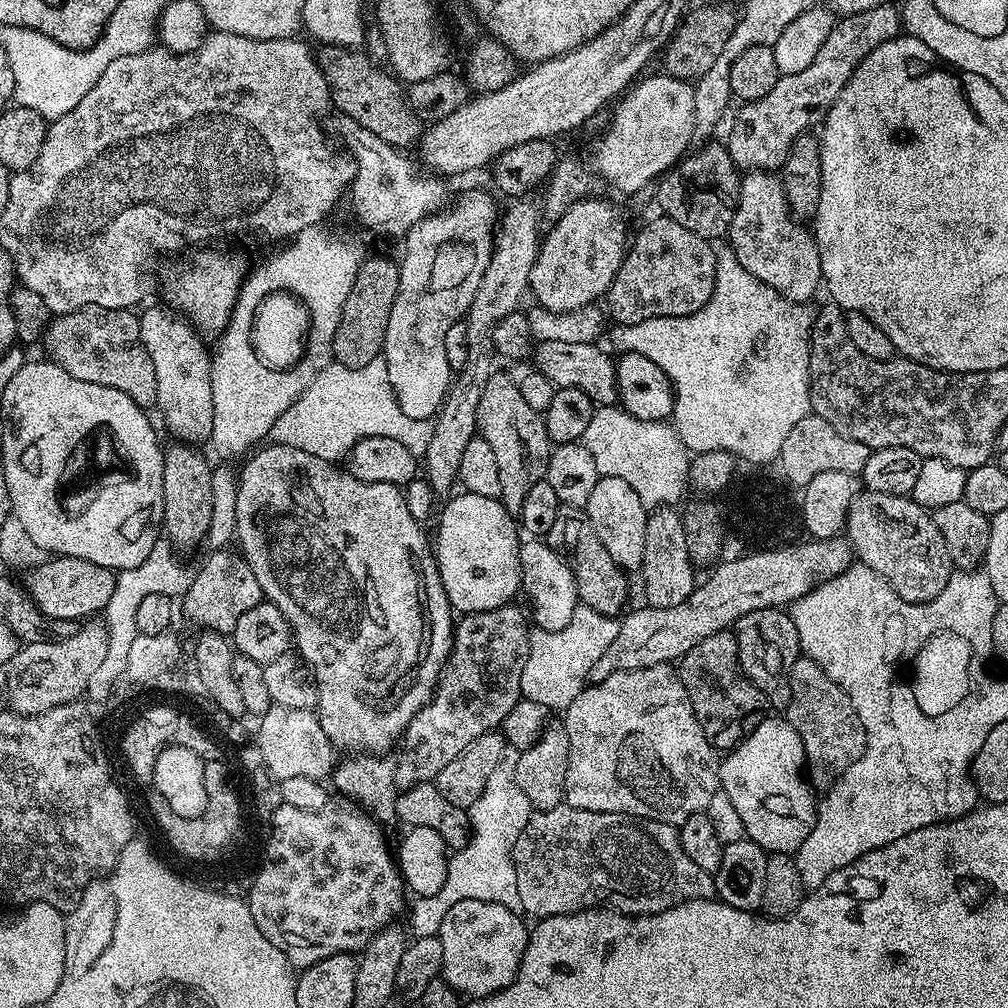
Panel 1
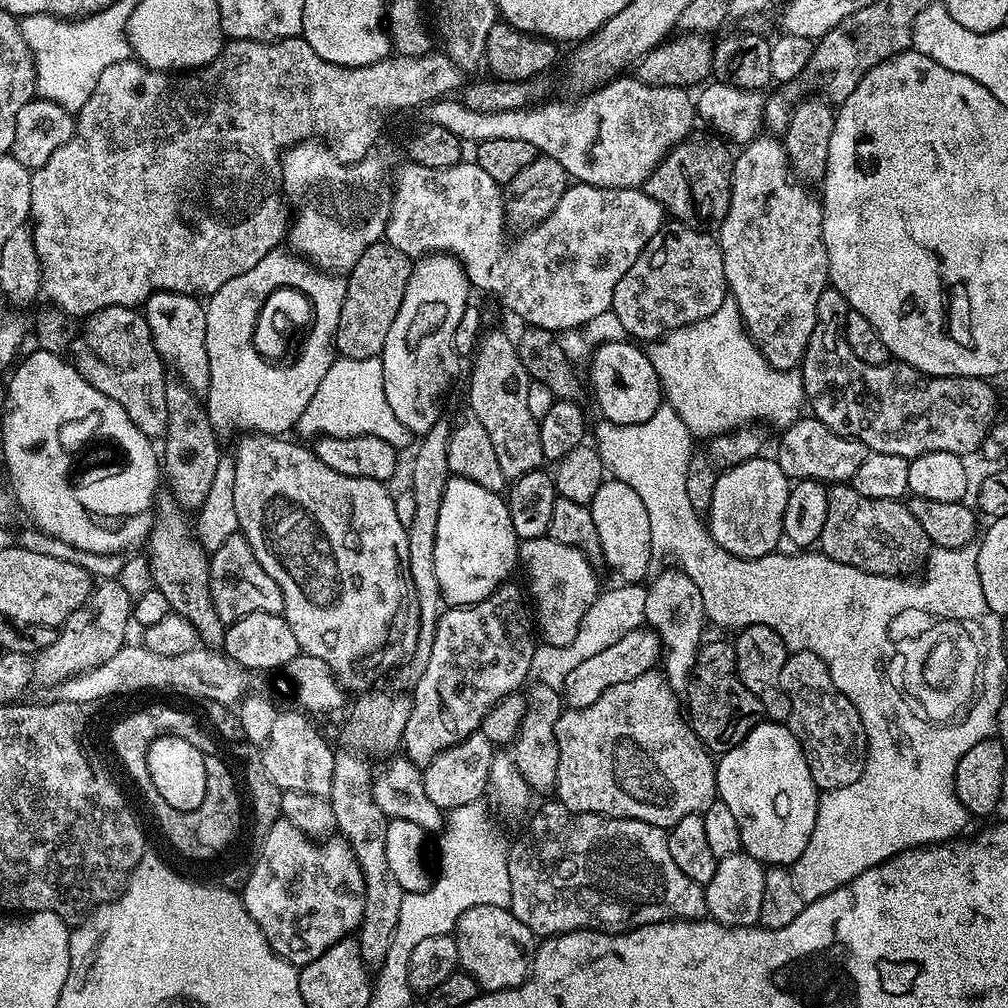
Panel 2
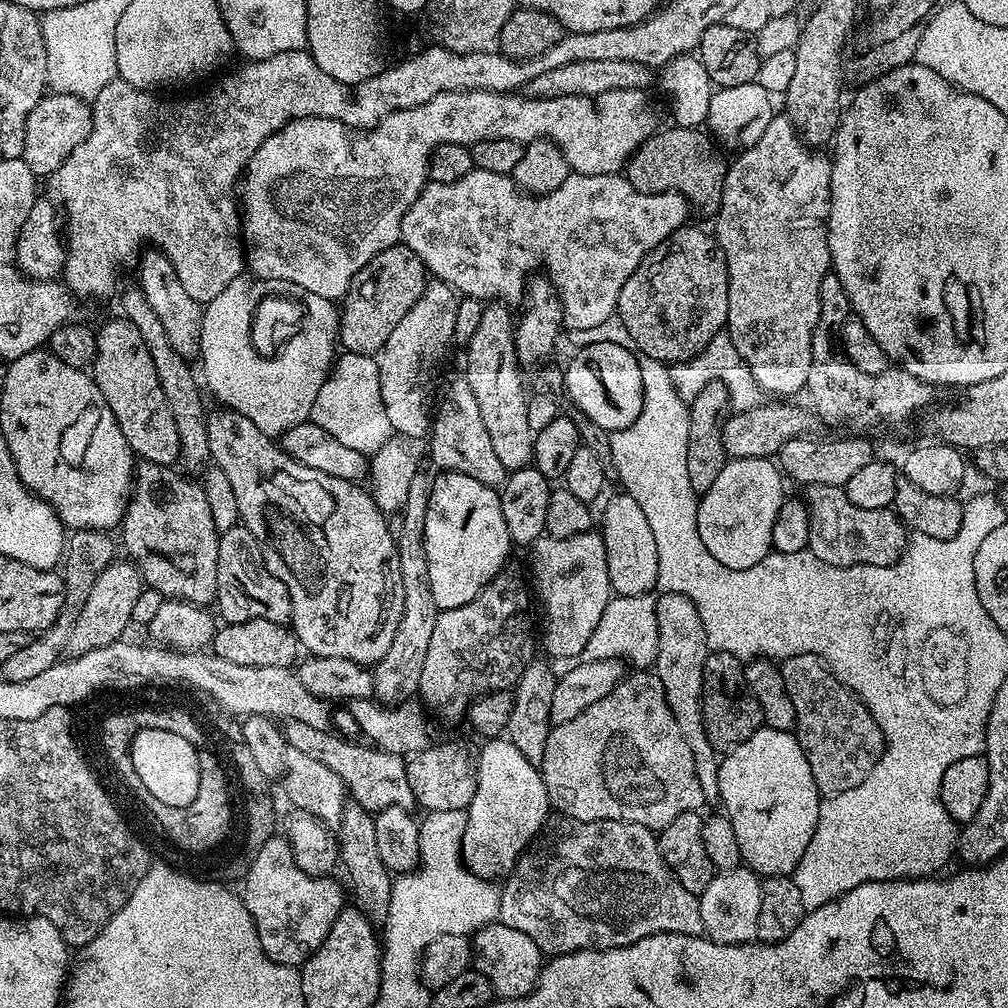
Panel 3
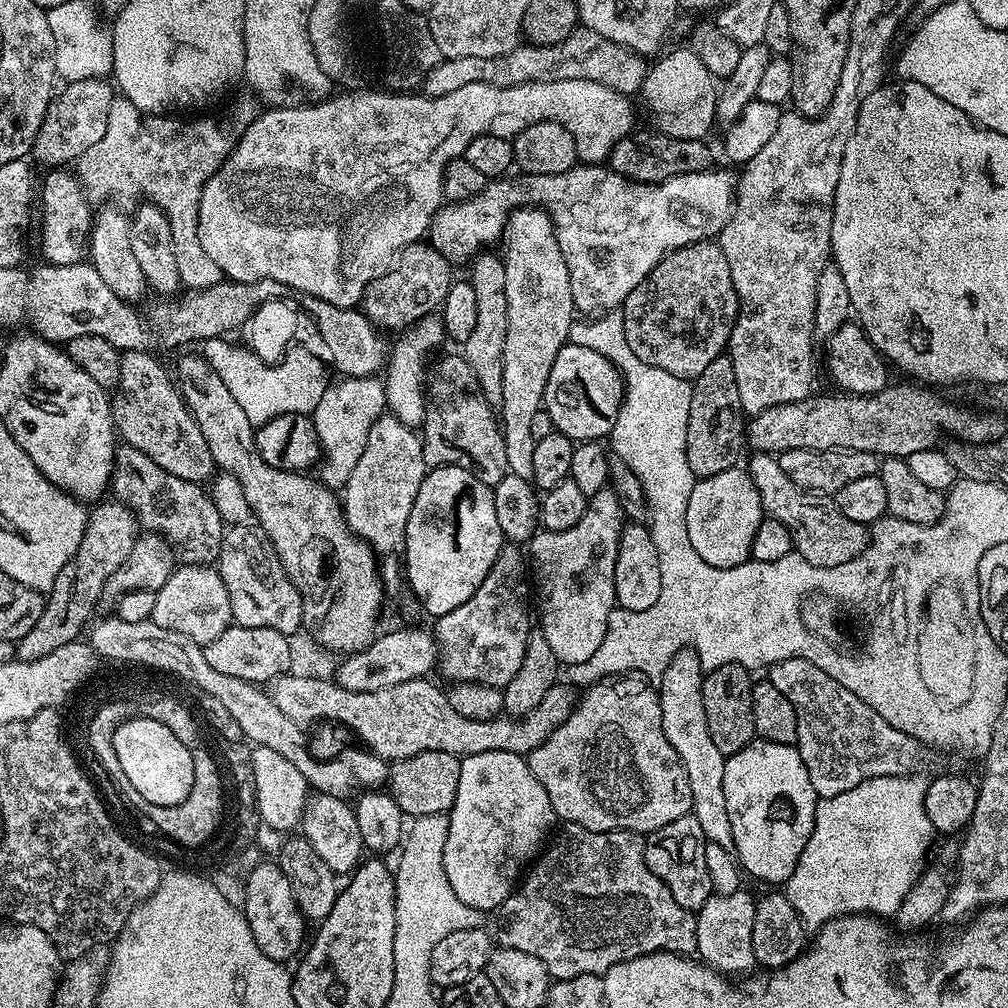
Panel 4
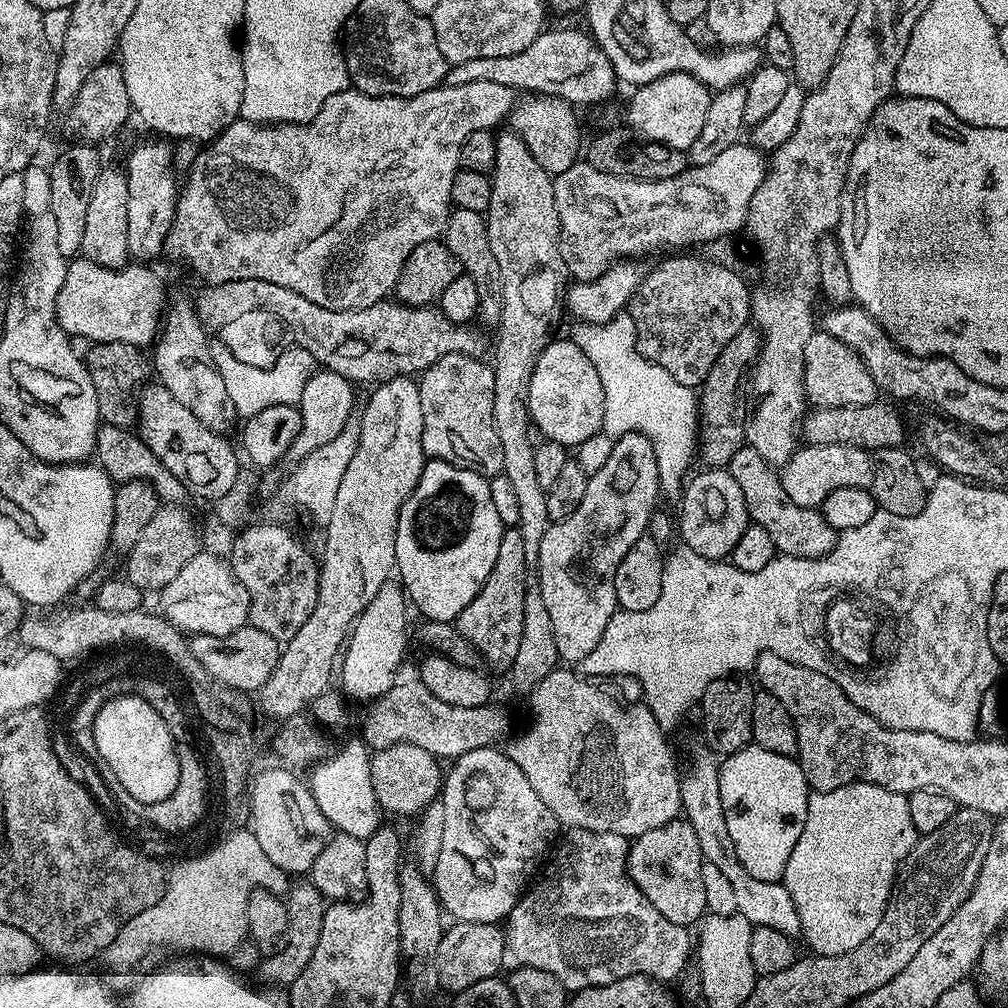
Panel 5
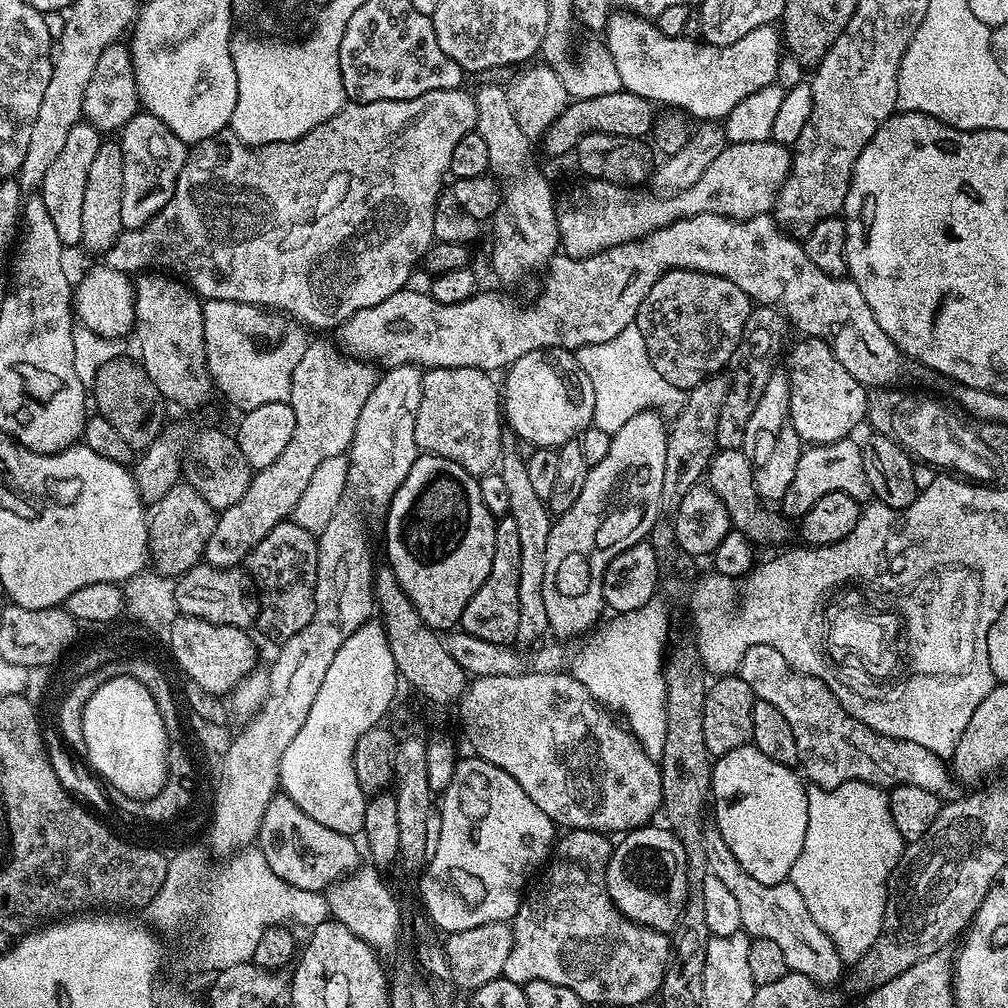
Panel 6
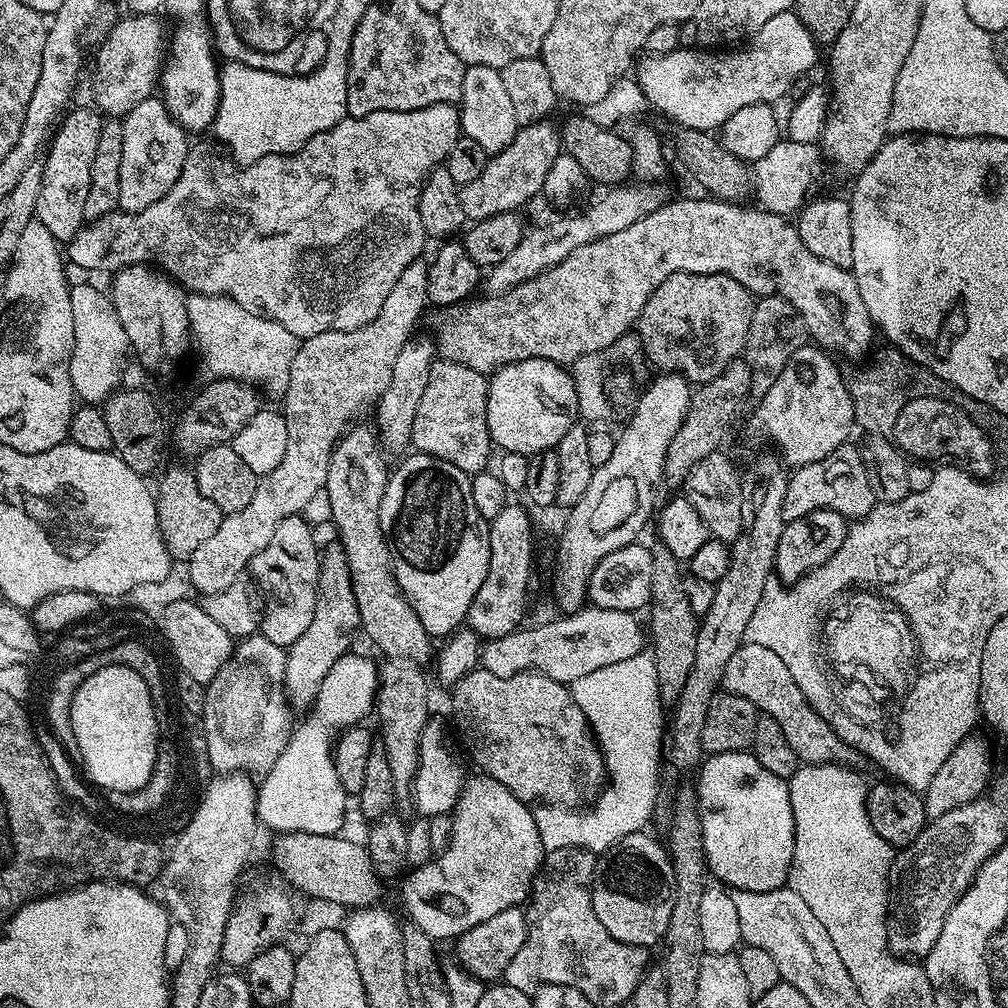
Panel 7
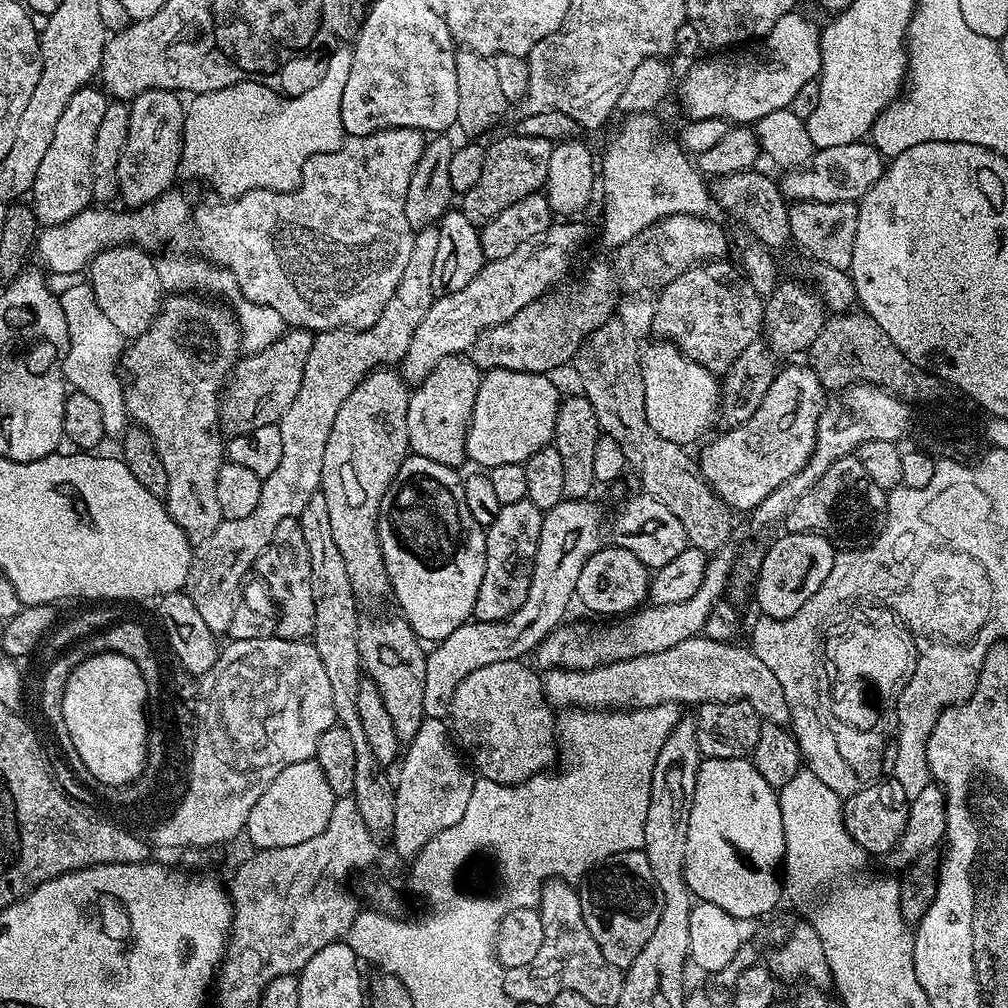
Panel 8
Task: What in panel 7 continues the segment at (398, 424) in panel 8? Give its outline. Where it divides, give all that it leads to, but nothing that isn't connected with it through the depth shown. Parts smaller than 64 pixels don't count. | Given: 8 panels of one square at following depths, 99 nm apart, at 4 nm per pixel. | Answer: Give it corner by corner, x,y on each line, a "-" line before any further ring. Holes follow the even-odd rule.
359,424
349,427
332,451
324,483
332,511
330,524
336,527
340,549
346,554
362,632
388,655
389,661
424,666
428,659
433,659
434,640
422,622
418,622
414,606
410,606
406,594
402,594
398,586
392,569
392,549
380,525
380,503
388,485
390,468
384,465
385,453
377,433
369,425
368,429

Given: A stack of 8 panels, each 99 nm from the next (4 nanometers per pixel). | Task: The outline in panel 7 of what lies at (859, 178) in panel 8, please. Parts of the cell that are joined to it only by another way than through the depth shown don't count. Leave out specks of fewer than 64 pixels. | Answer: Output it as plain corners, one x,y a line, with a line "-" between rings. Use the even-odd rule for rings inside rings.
784,138
750,168
750,188
756,192
755,203
765,212
785,218
799,213
809,199
808,191
816,180
816,171
822,165
822,154
816,144
803,144
-
808,196
808,197
807,197
-
793,212
793,214
791,213

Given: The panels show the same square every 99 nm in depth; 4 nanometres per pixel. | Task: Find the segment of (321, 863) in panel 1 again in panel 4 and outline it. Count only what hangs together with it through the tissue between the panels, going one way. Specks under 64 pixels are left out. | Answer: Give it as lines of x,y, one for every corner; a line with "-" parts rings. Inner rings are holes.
272,862
272,864
258,865
252,873
247,873
246,879
249,882
247,887
248,915
252,921
256,939
260,941
260,946
268,952
266,958
288,962
292,955
295,957
305,947
306,921
300,909
296,907
296,901
292,899
292,887
286,874
280,868
279,863

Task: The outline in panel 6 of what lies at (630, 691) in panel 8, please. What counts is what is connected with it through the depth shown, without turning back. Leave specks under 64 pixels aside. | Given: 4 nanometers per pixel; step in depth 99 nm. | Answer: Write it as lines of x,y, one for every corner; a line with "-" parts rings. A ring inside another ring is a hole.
750,646
750,650
741,655
738,675
750,686
757,700
770,702
770,706
775,706
786,722
790,722
794,743
798,745
799,771
809,781
812,779
815,787
836,788
839,784
860,780
885,790
897,784
922,786
922,790
937,794
947,790
950,768
941,757
912,742
894,740
867,728
846,712
836,694
821,680
797,672
773,646

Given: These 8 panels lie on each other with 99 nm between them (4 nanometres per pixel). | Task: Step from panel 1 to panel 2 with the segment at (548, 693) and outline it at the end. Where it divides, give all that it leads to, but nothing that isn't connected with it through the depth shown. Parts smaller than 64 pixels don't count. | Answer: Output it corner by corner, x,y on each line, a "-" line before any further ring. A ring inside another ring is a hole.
608,590
601,591
598,603
590,606
586,610
586,618
582,618
582,626
578,626
578,634
574,634
574,642
566,646
550,646
541,643
534,650
532,659
531,675
539,683
559,689
566,682
570,670
575,670
578,662
586,662
593,654
598,654
598,650
606,650
606,646
614,646
620,636
633,632
634,629
641,627
642,612
636,608
612,608
612,596

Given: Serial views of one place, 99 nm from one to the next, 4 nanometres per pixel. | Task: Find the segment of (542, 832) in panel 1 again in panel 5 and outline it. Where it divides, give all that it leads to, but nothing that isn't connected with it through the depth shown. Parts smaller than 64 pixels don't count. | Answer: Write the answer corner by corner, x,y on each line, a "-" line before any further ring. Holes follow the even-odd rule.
569,828
563,836
551,857
552,884
533,883
506,918
503,925
504,968
546,970
546,974
554,974
554,978
558,978
558,982
562,982
572,994
606,986
627,976
646,976
660,982
674,979
687,966
688,960
690,964
694,940
688,937
689,929
685,925
662,918
628,876
629,837
585,828

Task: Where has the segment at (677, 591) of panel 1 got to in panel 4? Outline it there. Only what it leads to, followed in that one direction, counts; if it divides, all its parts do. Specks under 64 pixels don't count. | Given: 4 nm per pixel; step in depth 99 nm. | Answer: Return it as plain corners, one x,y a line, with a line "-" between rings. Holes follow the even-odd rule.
691,650
680,652
672,659
670,666
666,666
658,681
662,730
670,746
674,746
678,758
684,764
692,795
691,815
698,818
698,823
704,831
704,839
709,844
731,849
730,814
726,810
726,794
722,790
726,757
722,754
722,750
718,750
718,746
714,746
714,738
710,738
710,726
706,722
706,706
702,702
704,677
700,659

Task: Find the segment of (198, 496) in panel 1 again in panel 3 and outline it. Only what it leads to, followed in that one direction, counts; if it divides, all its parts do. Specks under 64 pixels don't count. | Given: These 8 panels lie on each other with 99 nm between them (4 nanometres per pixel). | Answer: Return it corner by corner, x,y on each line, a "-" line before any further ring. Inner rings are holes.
132,286
119,293
120,308
123,319
128,320
134,326
138,326
138,332
142,334
142,340
146,342
146,350
150,350
150,358
154,358
154,370
158,370
158,382
162,382
162,394
166,394
166,402
170,402
170,414
174,414
174,426
178,426
178,438
180,439
179,463
185,469
200,468
210,460
210,442
208,441
208,412
204,408
204,400
200,397
202,384
192,373
192,368
185,357
180,356
174,346
170,346
170,338
166,338
166,328
162,326
162,320
154,310
150,310
150,302
146,302
144,292
138,286

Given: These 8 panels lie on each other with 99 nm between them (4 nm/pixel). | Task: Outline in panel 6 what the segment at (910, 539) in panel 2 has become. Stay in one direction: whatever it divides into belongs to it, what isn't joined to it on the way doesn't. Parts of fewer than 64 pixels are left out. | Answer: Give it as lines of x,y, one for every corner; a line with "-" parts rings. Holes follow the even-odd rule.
725,448
717,451
708,463
706,484
724,504
731,520
731,527
735,531
742,533
757,545
789,543
789,521
779,511
771,512
768,509
771,507
756,495
756,487
752,484
752,467
741,449

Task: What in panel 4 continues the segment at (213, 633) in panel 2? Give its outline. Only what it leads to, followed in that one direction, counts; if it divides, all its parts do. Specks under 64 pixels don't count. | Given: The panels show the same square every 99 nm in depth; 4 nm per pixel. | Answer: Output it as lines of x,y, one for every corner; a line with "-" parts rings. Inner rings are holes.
121,443
116,450
112,467
112,483
110,492
119,503
125,504
136,515
137,525
145,533
163,534
170,541
180,564
215,565
220,559
220,547
226,531
226,523
220,517
220,508
208,497
203,483
186,478
178,478
178,474
170,474
170,470
162,470
154,458
142,454
142,450
134,450
134,446

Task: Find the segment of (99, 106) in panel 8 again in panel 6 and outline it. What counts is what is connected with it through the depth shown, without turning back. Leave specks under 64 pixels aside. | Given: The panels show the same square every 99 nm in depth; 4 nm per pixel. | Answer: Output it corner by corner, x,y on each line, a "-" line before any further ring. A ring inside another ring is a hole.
81,122
70,126
70,135
66,137
62,151
58,153
58,158
54,158
54,163
47,168
46,178
42,178
38,189
38,195
42,198
42,202
46,202
46,211
54,221
54,230
68,250
77,247
82,238
82,201
86,195
86,178
101,139
102,133
93,124

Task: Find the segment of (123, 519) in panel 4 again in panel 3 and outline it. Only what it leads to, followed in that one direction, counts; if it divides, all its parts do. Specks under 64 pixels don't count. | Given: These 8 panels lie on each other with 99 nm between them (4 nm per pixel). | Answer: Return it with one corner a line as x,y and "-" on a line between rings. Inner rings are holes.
81,528
73,531
66,540
66,551
62,557
62,575
64,577
64,609
60,611
60,617
56,619
45,631
39,633
38,638
33,639
22,650
10,654
10,658
2,661
3,679
12,682
26,682
29,678
35,678
38,674
50,670
50,666
58,663
62,649
65,647
70,630
78,618
78,610
82,602
86,602
86,594
90,594
90,586
94,586
94,578
106,570
108,564
113,563
117,555
116,548
107,531
94,528

